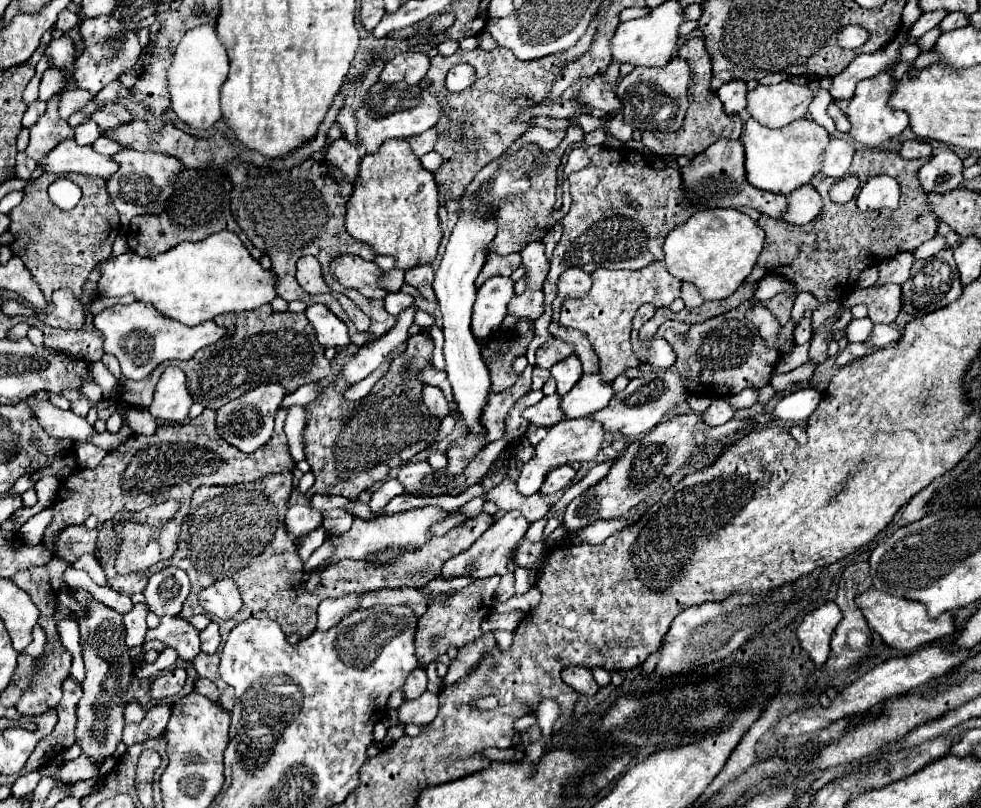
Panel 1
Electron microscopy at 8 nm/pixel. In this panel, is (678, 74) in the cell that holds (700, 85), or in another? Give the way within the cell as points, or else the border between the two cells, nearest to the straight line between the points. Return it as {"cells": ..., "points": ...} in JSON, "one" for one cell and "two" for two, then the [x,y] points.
{"cells":"two","points":[[643,132],[676,132],[680,127],[683,127],[684,117],[689,107],[687,92],[691,81],[691,69],[687,60],[678,56]]}

